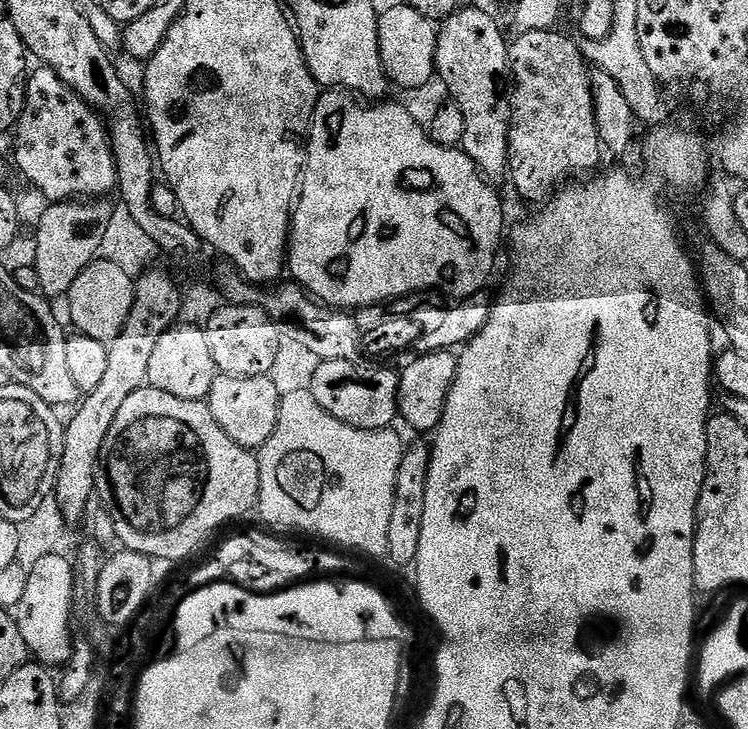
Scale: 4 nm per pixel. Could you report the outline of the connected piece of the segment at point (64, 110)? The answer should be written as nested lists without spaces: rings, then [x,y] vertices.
[[[45,66],[31,69],[15,136],[11,156],[15,171],[17,168],[45,196],[45,201],[108,198],[104,196],[117,191],[116,158],[105,121],[79,94],[70,91],[54,70]]]

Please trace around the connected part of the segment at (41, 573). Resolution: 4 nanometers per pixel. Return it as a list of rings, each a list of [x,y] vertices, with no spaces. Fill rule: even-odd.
[[[49,554],[39,559],[33,569],[28,570],[26,591],[22,593],[22,602],[18,602],[14,615],[18,630],[22,630],[22,638],[26,642],[29,653],[45,666],[67,665],[72,656],[73,594],[74,564],[71,559],[62,558],[59,554]]]

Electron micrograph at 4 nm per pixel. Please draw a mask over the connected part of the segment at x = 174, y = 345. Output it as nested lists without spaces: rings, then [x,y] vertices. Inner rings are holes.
[[[183,324],[173,326],[166,334],[162,334],[162,338],[158,338],[158,346],[154,346],[154,355],[150,357],[147,387],[162,390],[166,394],[174,394],[174,398],[207,401],[210,386],[214,386],[218,375],[214,357],[210,355],[210,342],[206,342],[203,327],[191,328],[190,325]]]

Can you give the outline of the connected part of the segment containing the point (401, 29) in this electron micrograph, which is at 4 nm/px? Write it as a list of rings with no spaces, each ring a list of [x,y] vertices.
[[[408,2],[379,13],[378,50],[382,54],[384,72],[395,87],[397,84],[400,88],[424,88],[434,80],[437,31],[437,25],[422,18]]]

